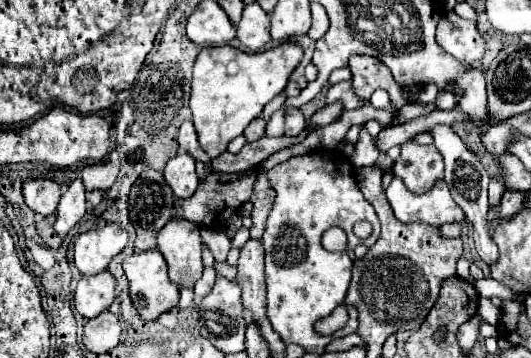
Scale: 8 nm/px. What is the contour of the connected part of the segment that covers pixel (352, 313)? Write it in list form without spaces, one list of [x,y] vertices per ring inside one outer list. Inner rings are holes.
[[[346,306],[346,308],[348,308],[348,322],[346,322],[346,326],[344,326],[342,330],[330,334],[330,336],[328,336],[330,340],[334,340],[334,338],[342,338],[342,336],[352,334],[352,332],[358,330],[358,312],[356,312],[356,308],[354,308],[354,306]]]

